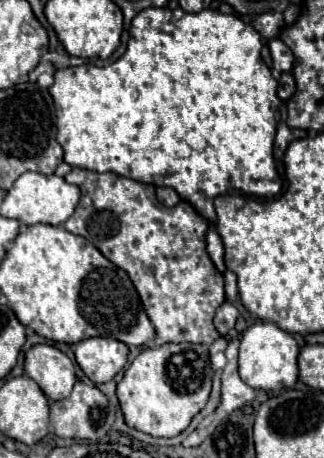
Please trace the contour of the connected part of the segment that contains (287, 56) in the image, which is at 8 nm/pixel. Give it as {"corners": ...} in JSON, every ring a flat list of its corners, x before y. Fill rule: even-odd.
{"corners":[[269,40,267,42,269,50,271,50,271,56,273,56,273,68,277,72,291,72,293,68,293,54,291,50,287,50,287,46,281,42,281,40]]}

